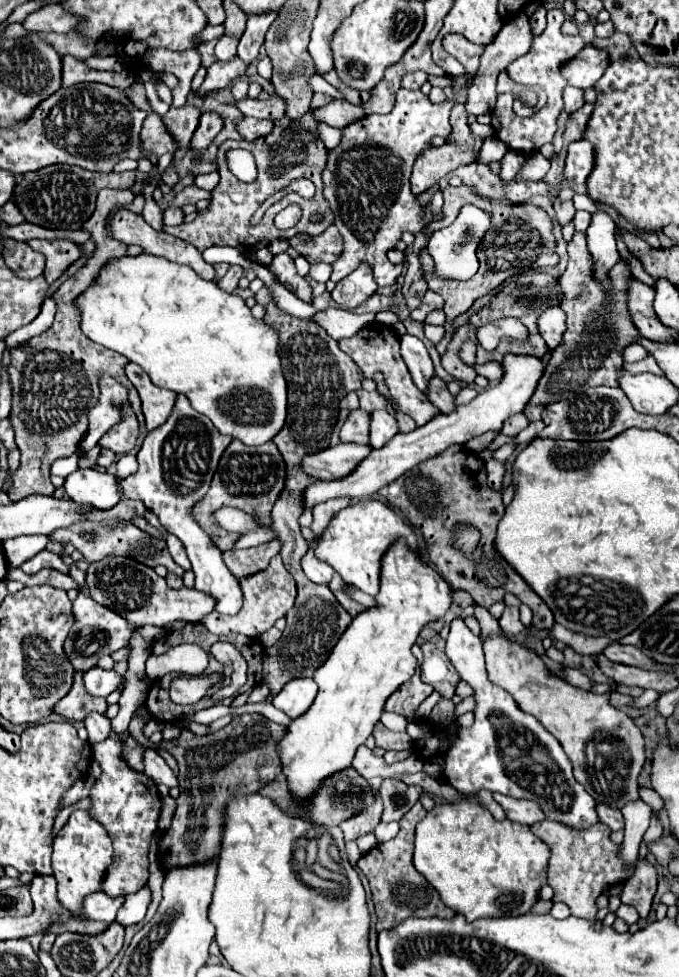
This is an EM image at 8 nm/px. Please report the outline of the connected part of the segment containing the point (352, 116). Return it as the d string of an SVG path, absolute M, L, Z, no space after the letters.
M332 99L328 105L314 111L314 117L326 121L332 127L344 127L346 123L354 123L356 119L364 117L362 107L348 103L346 99Z

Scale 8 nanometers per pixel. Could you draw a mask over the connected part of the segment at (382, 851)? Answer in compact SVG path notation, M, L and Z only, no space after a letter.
M416 803L402 819L400 819L400 831L392 841L378 843L374 849L364 853L358 861L358 867L370 881L374 909L378 915L376 931L392 929L398 923L402 923L408 917L440 917L440 919L452 919L456 913L442 905L436 889L414 869L412 865L412 849L414 849L414 829L418 821L426 817L426 809Z

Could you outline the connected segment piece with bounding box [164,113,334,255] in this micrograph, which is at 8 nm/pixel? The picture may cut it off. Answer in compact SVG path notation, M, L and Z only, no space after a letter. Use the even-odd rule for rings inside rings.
M306 113L302 119L298 121L290 121L286 115L278 121L274 121L276 127L270 135L256 139L256 141L234 141L228 139L218 147L218 173L220 173L220 183L216 185L216 189L212 191L212 201L210 205L198 213L198 217L192 223L184 223L178 227L164 227L166 233L180 237L182 241L194 245L198 251L204 251L206 247L212 245L228 245L228 247L236 247L240 253L250 253L250 217L254 215L254 211L262 205L262 201L266 201L268 195L276 193L278 187L288 185L290 181L298 179L298 177L306 177L316 185L316 195L312 197L312 201L308 201L308 207L304 207L302 211L302 219L298 225L294 225L292 229L280 231L274 221L264 221L258 227L252 227L252 253L256 253L262 247L268 247L274 239L284 237L290 239L294 237L298 231L310 233L310 235L320 235L332 221L334 215L326 203L326 199L322 197L322 171L326 165L326 147L324 143L318 139L316 135L316 121L312 117L312 113ZM232 147L240 147L240 149L248 149L254 153L256 163L258 163L258 177L254 183L240 183L226 167L226 151ZM314 213L320 213L322 219L320 221L310 221L310 217Z

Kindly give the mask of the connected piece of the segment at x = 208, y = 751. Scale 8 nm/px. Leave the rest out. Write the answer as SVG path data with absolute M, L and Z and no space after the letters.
M252 713L234 717L232 723L214 735L198 737L184 727L178 739L153 743L142 733L146 723L134 716L128 727L130 734L144 747L160 745L162 749L170 751L180 767L178 807L170 827L162 833L158 843L160 867L170 871L170 867L192 867L218 859L222 809L226 799L232 793L254 791L256 787L262 789L266 783L276 779L276 775L282 771L278 743L286 735L286 727L272 723L260 713Z

